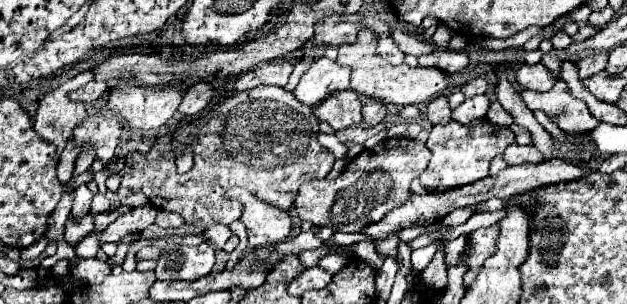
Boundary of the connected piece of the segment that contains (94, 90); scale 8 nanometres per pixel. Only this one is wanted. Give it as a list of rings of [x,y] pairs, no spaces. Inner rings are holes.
[[[90,81],[86,87],[72,91],[68,97],[72,101],[96,101],[98,97],[102,97],[108,91],[108,83],[106,81]]]

